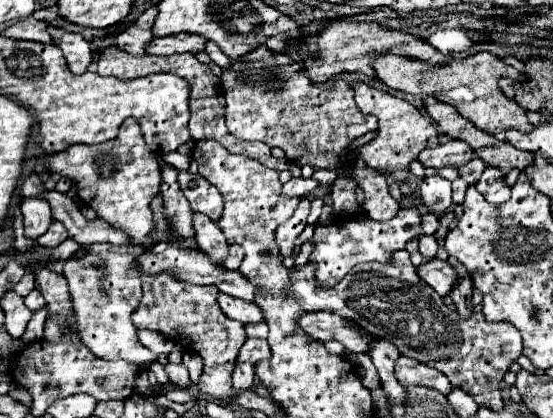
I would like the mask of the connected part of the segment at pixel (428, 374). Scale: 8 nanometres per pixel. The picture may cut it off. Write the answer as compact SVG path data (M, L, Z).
M404 356L398 358L394 372L396 372L398 382L404 384L404 386L420 384L420 386L434 388L434 390L438 390L442 394L448 394L452 390L450 380L446 376L442 376L442 372L438 372L436 368L430 368L430 366L422 364L422 362L404 358Z

